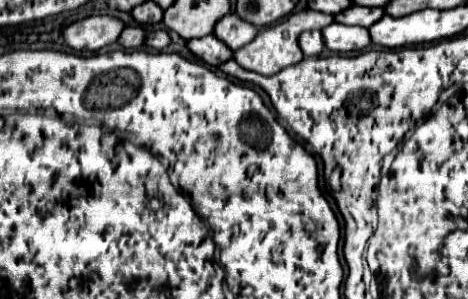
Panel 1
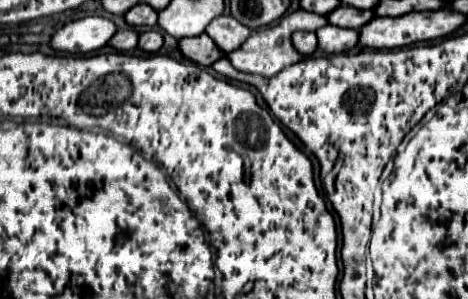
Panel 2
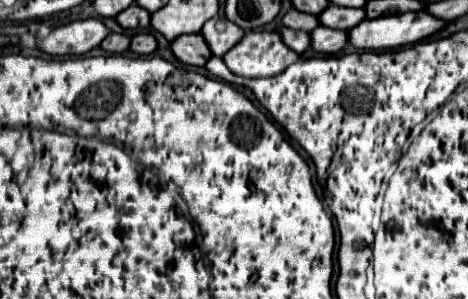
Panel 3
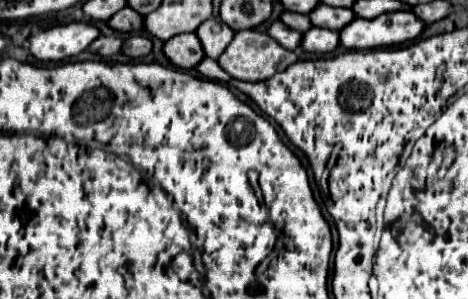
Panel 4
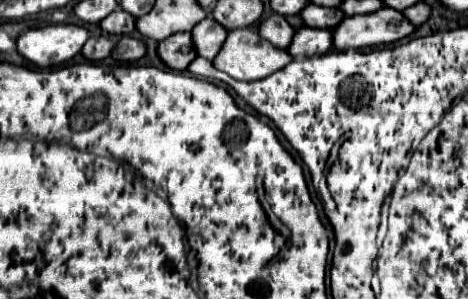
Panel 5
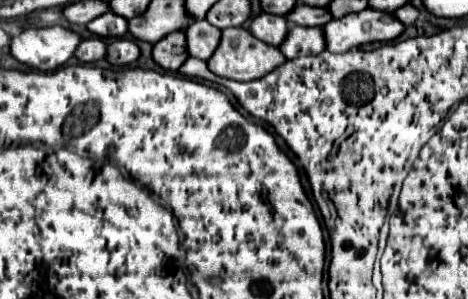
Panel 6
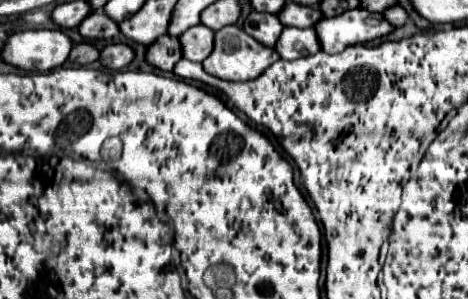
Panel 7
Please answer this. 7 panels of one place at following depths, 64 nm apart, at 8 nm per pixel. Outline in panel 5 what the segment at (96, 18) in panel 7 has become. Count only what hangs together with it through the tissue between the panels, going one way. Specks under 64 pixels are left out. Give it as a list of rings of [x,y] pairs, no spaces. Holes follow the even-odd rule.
[[[120,8],[116,12],[112,12],[112,16],[106,16],[98,26],[102,32],[106,32],[110,36],[130,36],[136,30],[134,18]]]

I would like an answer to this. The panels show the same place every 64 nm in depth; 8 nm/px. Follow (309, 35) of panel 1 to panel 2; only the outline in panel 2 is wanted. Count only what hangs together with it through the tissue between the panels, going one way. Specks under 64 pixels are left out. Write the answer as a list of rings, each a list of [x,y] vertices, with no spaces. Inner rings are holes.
[[[294,32],[292,34],[292,44],[294,48],[302,54],[302,56],[308,56],[316,50],[316,34],[314,32]]]

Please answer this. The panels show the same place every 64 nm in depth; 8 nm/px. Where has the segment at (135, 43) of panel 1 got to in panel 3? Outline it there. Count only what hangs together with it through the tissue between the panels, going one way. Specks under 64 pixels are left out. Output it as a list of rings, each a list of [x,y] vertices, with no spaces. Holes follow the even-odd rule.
[[[108,34],[102,40],[100,48],[104,52],[110,52],[110,54],[122,54],[122,52],[128,50],[128,44],[130,44],[130,36],[126,36],[126,34]]]

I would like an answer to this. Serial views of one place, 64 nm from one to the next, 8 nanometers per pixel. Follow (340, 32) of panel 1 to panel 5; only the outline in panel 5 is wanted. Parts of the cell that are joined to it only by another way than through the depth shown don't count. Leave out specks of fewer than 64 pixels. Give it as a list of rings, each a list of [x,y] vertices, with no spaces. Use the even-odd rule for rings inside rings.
[[[296,28],[292,44],[286,48],[290,56],[322,56],[332,48],[332,34],[322,28]]]

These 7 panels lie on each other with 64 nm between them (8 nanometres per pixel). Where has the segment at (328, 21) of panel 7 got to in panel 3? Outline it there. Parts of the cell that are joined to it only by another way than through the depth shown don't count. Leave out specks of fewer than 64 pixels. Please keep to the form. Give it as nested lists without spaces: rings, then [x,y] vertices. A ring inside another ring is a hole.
[[[424,10],[380,16],[376,20],[366,18],[356,24],[356,28],[348,30],[348,42],[360,50],[388,50],[418,42],[444,28],[444,24],[444,20],[438,20]]]

